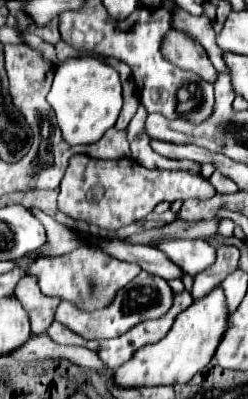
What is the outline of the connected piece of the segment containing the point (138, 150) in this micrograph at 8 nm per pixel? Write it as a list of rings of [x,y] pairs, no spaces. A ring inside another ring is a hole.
[[[138,105],[134,119],[128,125],[128,141],[130,141],[131,159],[138,161],[146,169],[190,169],[190,173],[200,175],[200,165],[196,161],[174,161],[166,159],[152,151],[150,137],[145,133],[145,121],[148,116],[144,105]]]

